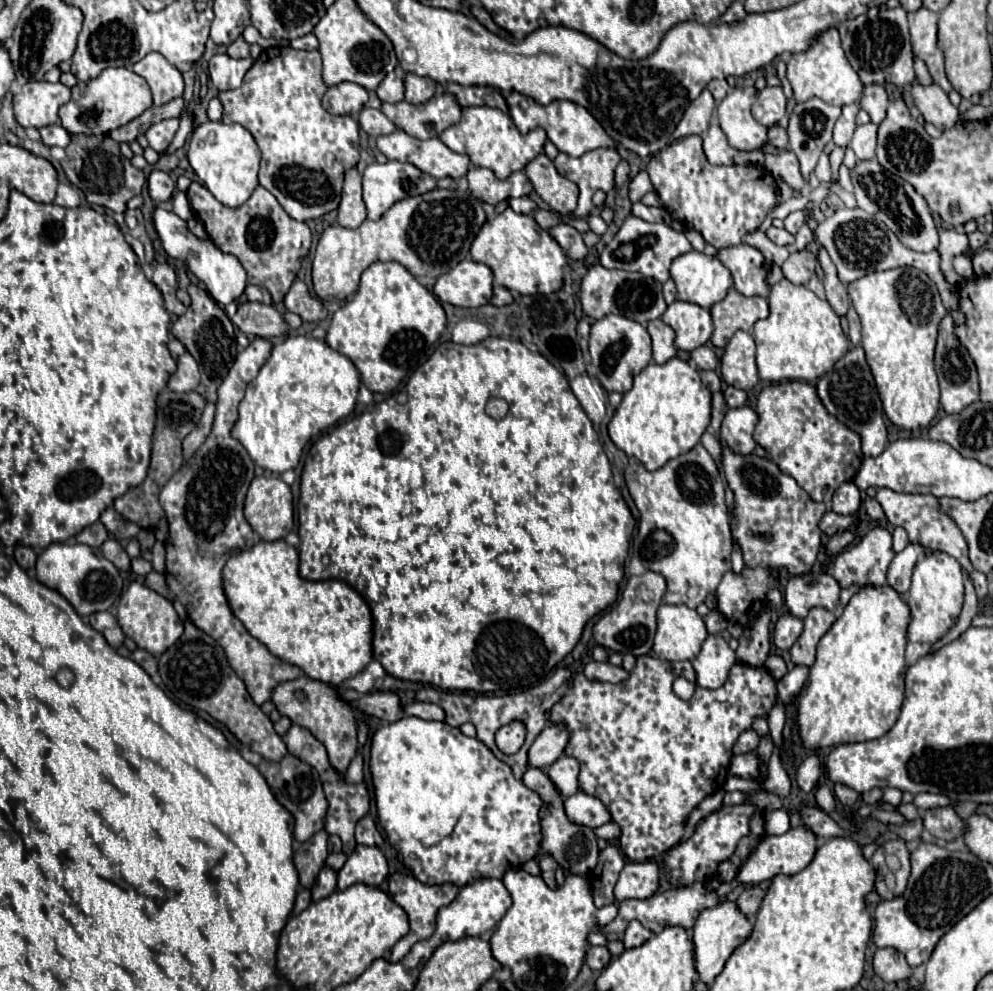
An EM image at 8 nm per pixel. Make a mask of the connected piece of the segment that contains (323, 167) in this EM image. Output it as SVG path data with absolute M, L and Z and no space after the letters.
M275 46L261 52L255 64L247 70L247 76L239 88L219 94L223 104L223 122L237 122L247 128L261 150L259 184L277 198L291 218L301 222L319 218L339 206L343 174L359 162L359 124L349 114L333 116L325 112L321 106L325 92L327 86L321 80L321 56L317 50Z

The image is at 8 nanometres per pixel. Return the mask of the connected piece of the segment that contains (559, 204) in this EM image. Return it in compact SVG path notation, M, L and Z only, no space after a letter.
M545 154L533 158L525 166L525 174L531 180L535 192L551 206L551 210L559 214L571 214L575 210L579 196L577 184L561 176Z

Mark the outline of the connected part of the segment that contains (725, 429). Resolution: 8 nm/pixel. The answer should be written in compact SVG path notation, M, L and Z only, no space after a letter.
M749 406L741 408L729 408L725 412L725 418L721 422L721 444L729 446L735 452L753 452L755 450L755 440L753 440L753 430L757 424L757 412Z

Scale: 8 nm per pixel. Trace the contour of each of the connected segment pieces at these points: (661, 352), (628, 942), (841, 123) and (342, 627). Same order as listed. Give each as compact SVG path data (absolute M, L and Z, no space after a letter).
M651 320L647 324L647 332L653 340L653 360L657 364L663 364L663 360L671 360L671 356L677 354L675 350L675 332L671 326L667 326L663 320Z
M633 920L633 922L629 924L629 928L625 930L623 942L625 942L625 948L637 948L637 946L641 946L643 942L647 942L649 938L651 938L651 932L649 932L645 926L641 926L637 920Z
M847 104L843 106L843 112L839 116L839 120L835 122L835 128L833 128L833 142L837 146L849 146L851 142L851 136L855 132L855 116L859 112L859 106L857 104Z
M261 540L251 550L231 556L223 570L223 586L233 614L243 622L247 632L255 636L261 644L265 644L273 656L287 664L299 666L313 680L339 686L341 682L359 674L373 660L373 616L367 602L347 582L303 580L299 576L297 550L285 544L285 540Z

